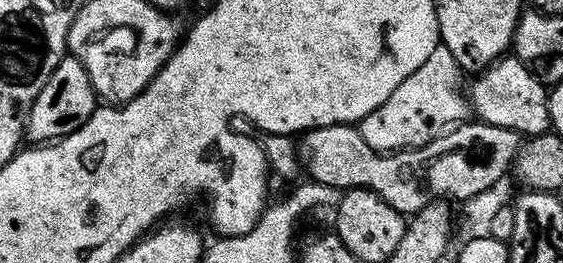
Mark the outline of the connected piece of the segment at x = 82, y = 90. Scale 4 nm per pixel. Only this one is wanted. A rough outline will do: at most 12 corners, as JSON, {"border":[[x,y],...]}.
{"border":[[73,57],[48,77],[25,138],[46,145],[81,129],[94,87]]}

